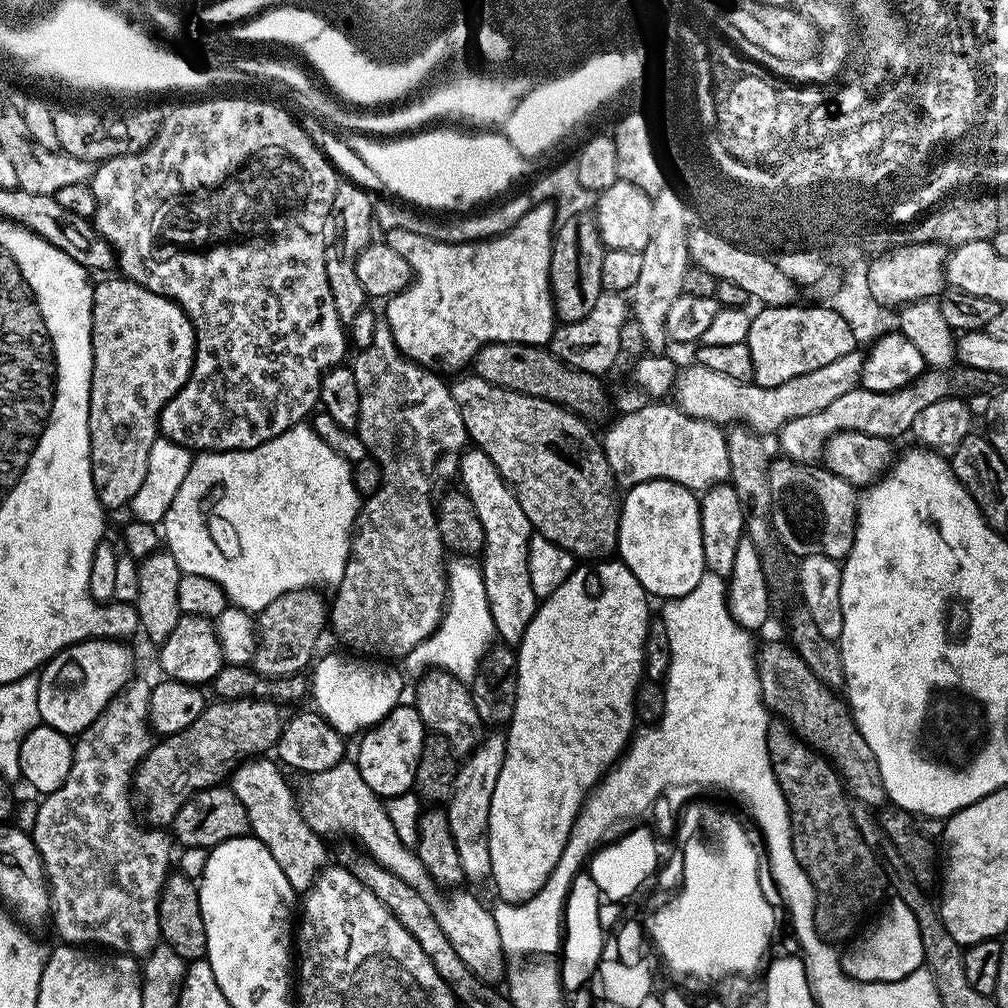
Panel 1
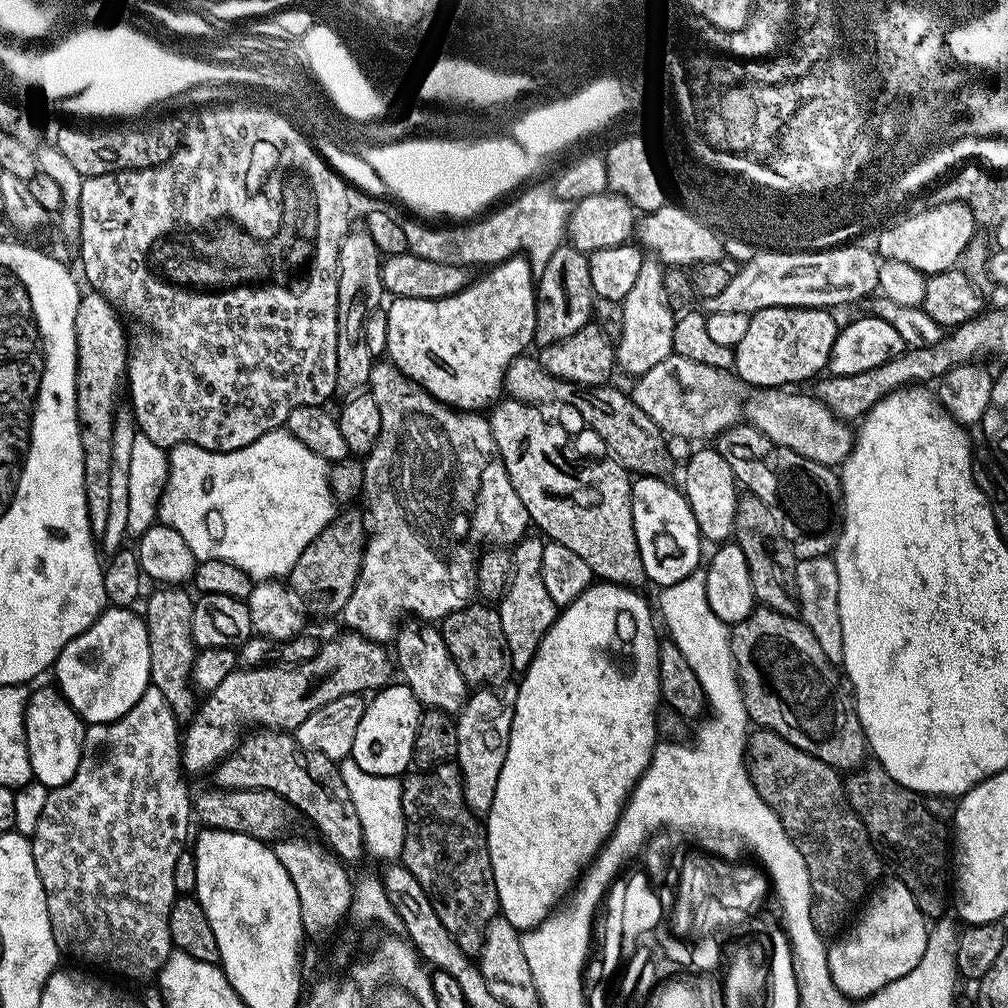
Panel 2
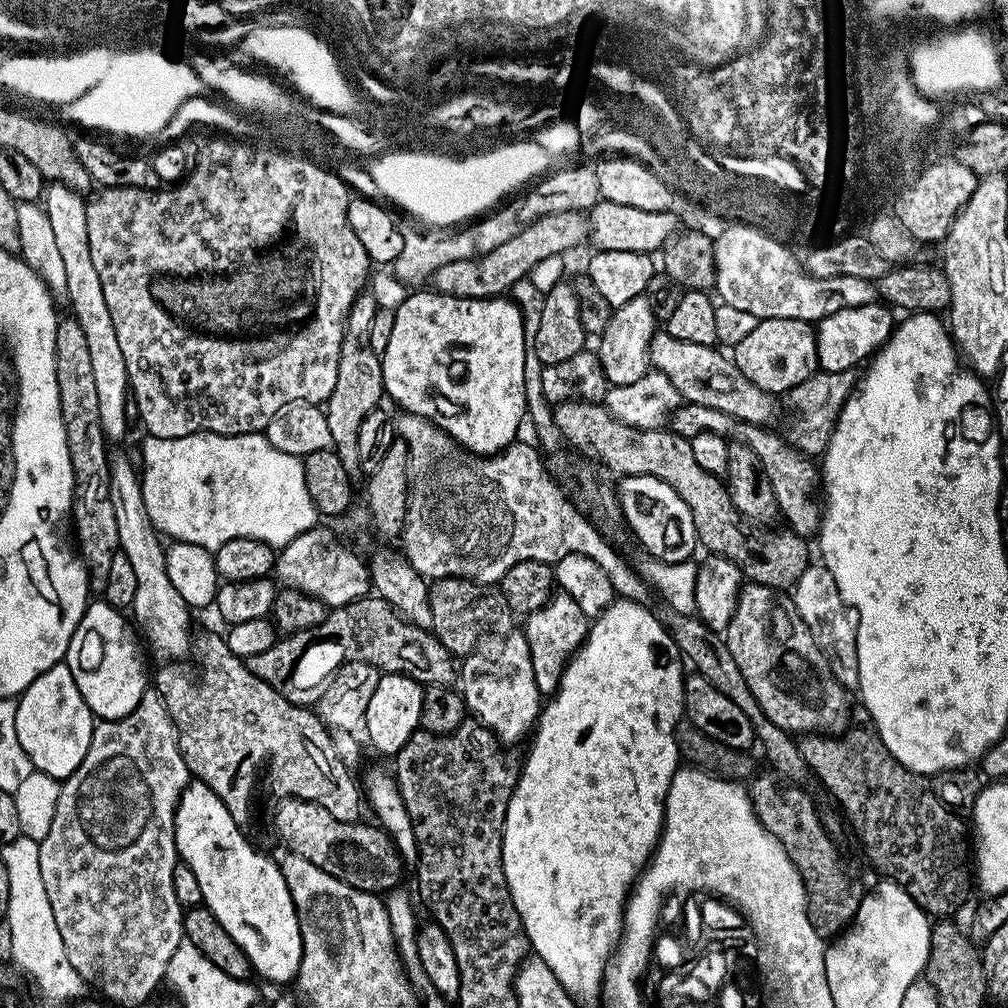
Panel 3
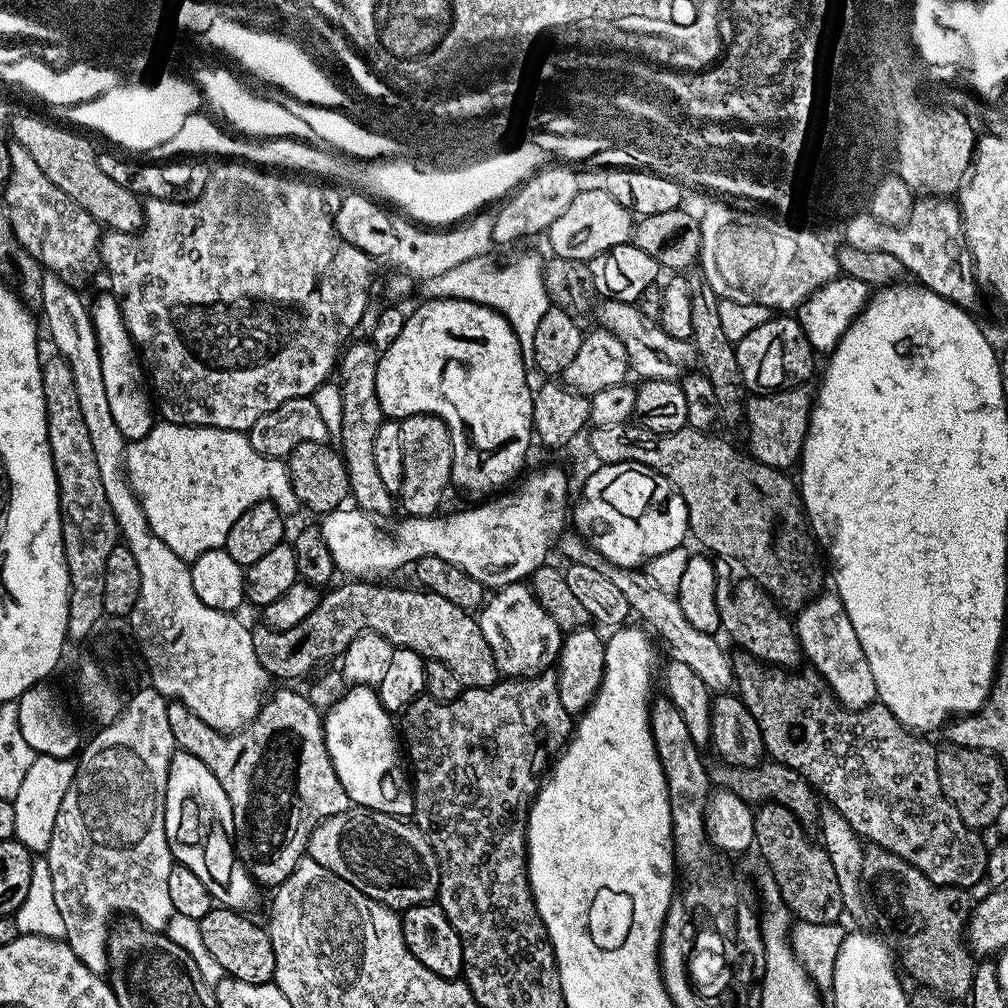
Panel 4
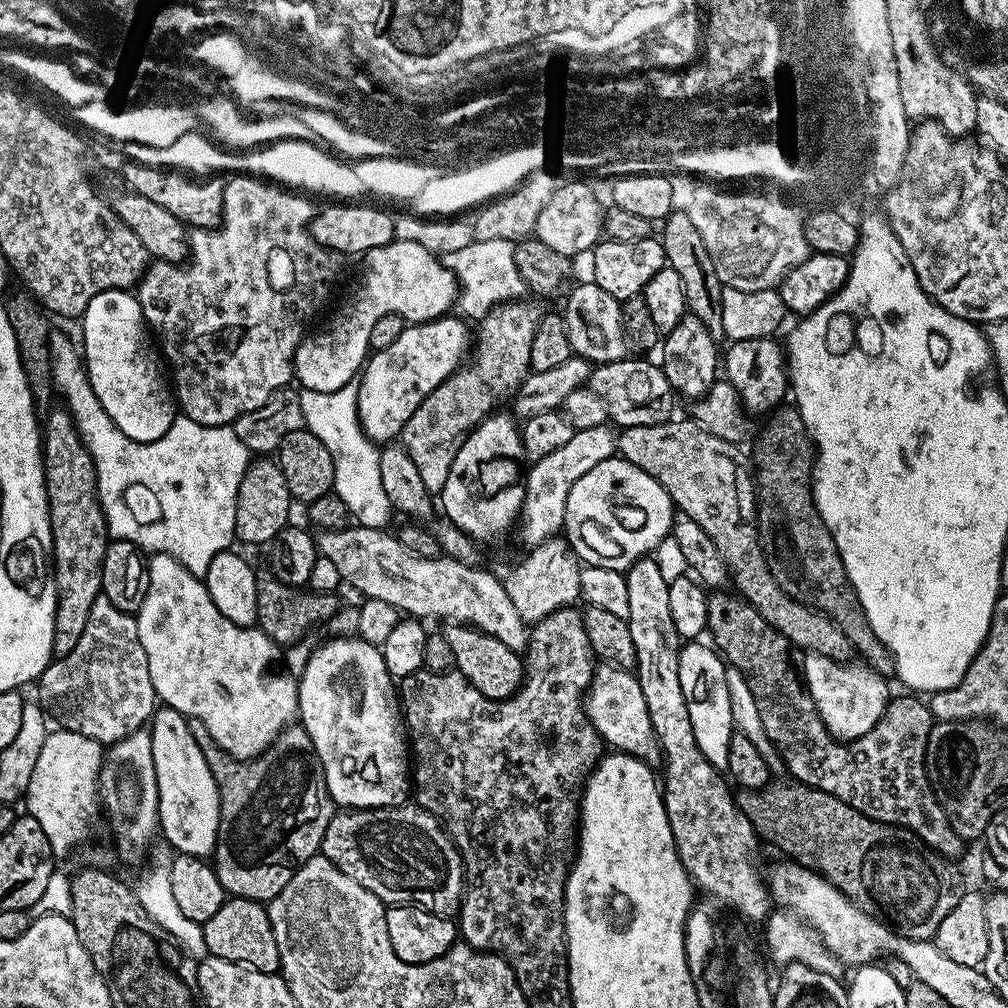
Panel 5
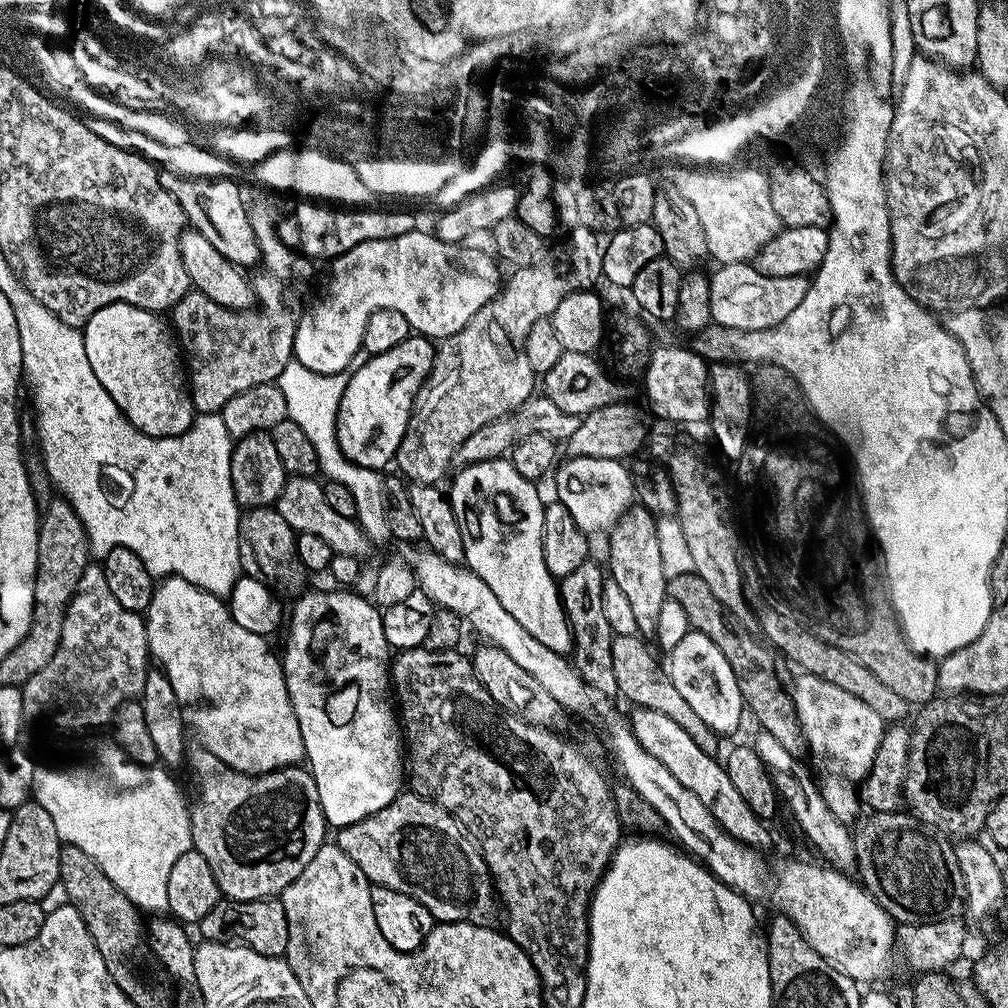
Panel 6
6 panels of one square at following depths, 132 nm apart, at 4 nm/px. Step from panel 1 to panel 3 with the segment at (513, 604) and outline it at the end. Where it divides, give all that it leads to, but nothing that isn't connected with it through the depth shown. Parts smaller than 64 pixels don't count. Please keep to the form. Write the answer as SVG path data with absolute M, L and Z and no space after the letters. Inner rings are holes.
M557 591L548 603L538 610L527 613L525 620L528 621L522 625L522 631L529 642L538 690L543 694L555 693L560 686L560 676L564 673L564 665L572 659L576 649L588 636L590 618L582 614L582 606L578 606L578 602L570 598L570 594Z

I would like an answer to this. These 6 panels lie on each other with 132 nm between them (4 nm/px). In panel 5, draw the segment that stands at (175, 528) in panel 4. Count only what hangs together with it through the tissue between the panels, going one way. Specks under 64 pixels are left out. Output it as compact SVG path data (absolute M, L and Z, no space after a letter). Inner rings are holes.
M53 331L50 336L52 345L52 382L57 393L64 392L63 403L72 414L72 419L76 422L76 429L82 438L84 445L88 447L88 453L92 456L94 462L94 470L96 471L96 496L100 500L100 505L104 511L104 517L108 523L108 535L112 540L125 540L134 543L137 547L148 554L164 552L168 556L174 557L179 564L186 566L186 570L190 570L190 574L198 577L204 577L208 572L210 562L214 562L214 558L219 552L227 552L233 547L234 537L236 535L236 499L238 498L238 486L242 482L242 474L248 469L250 463L250 451L235 437L235 432L231 426L220 427L198 425L197 422L191 421L190 418L183 414L177 415L175 422L170 426L170 430L166 434L162 434L162 438L158 438L154 442L134 442L130 438L126 438L126 434L122 434L122 430L118 430L118 426L114 426L114 422L110 418L110 414L106 414L106 410L102 410L102 402L98 402L98 398L94 394L94 390L88 384L88 370L81 362L78 348L71 344L62 333Z

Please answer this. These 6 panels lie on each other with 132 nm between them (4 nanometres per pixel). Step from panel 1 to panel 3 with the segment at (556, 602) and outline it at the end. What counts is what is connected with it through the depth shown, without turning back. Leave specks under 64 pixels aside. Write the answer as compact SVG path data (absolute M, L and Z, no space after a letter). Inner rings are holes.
M617 598L609 608L591 621L588 636L576 649L571 660L564 665L560 686L543 705L535 722L532 749L519 769L516 788L506 810L504 837L502 838L502 862L508 883L508 893L520 915L524 933L528 935L531 951L562 982L562 986L577 1001L592 1000L601 995L606 965L612 960L624 929L625 903L633 889L638 873L651 861L656 847L661 843L660 827L664 824L664 804L668 800L668 788L678 771L682 757L676 745L676 725L682 719L682 693L686 669L680 665L682 655L675 638L663 619L656 617L650 607L638 601Z

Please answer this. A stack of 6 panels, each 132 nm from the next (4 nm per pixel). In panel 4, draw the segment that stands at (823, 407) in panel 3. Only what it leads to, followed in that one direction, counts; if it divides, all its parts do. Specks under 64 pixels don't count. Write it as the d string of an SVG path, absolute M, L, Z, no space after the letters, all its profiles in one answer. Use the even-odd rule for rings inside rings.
M797 386L795 388L782 388L778 392L765 392L763 394L752 394L747 397L744 405L744 420L746 425L748 424L748 448L747 451L750 453L752 459L757 460L760 464L765 464L771 468L779 468L781 470L792 470L799 465L800 453L804 451L804 439L808 433L808 420L812 417L812 405L814 403L814 396L811 391L807 392L807 387Z

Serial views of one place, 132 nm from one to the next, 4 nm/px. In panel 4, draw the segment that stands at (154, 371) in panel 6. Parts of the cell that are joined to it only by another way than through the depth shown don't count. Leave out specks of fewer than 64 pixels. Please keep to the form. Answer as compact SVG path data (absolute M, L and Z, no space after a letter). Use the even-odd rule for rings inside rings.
M105 294L98 297L96 305L93 303L90 311L92 325L98 338L102 382L106 382L106 399L110 402L110 414L114 414L114 423L117 424L118 430L122 430L125 441L140 440L152 429L154 404L146 387L146 372L138 359L138 349L132 342L131 334L126 330L120 313L120 303L116 301L115 296Z

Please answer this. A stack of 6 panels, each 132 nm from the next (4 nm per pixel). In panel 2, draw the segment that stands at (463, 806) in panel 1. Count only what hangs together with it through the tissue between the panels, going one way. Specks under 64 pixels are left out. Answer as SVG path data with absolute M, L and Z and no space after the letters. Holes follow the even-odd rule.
M482 688L471 693L455 719L458 746L454 758L457 768L460 769L464 801L478 816L487 815L490 806L493 805L498 775L501 773L502 763L506 760L509 735L512 733L515 705L494 692L497 691Z

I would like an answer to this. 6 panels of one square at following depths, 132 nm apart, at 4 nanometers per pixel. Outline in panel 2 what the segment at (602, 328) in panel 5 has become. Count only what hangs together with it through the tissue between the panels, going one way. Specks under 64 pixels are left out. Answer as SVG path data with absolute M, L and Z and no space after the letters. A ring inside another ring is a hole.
M756 390L746 400L746 420L766 434L770 442L810 458L810 462L835 469L843 465L852 452L854 428L849 421L839 420L815 395L802 396L796 390Z

